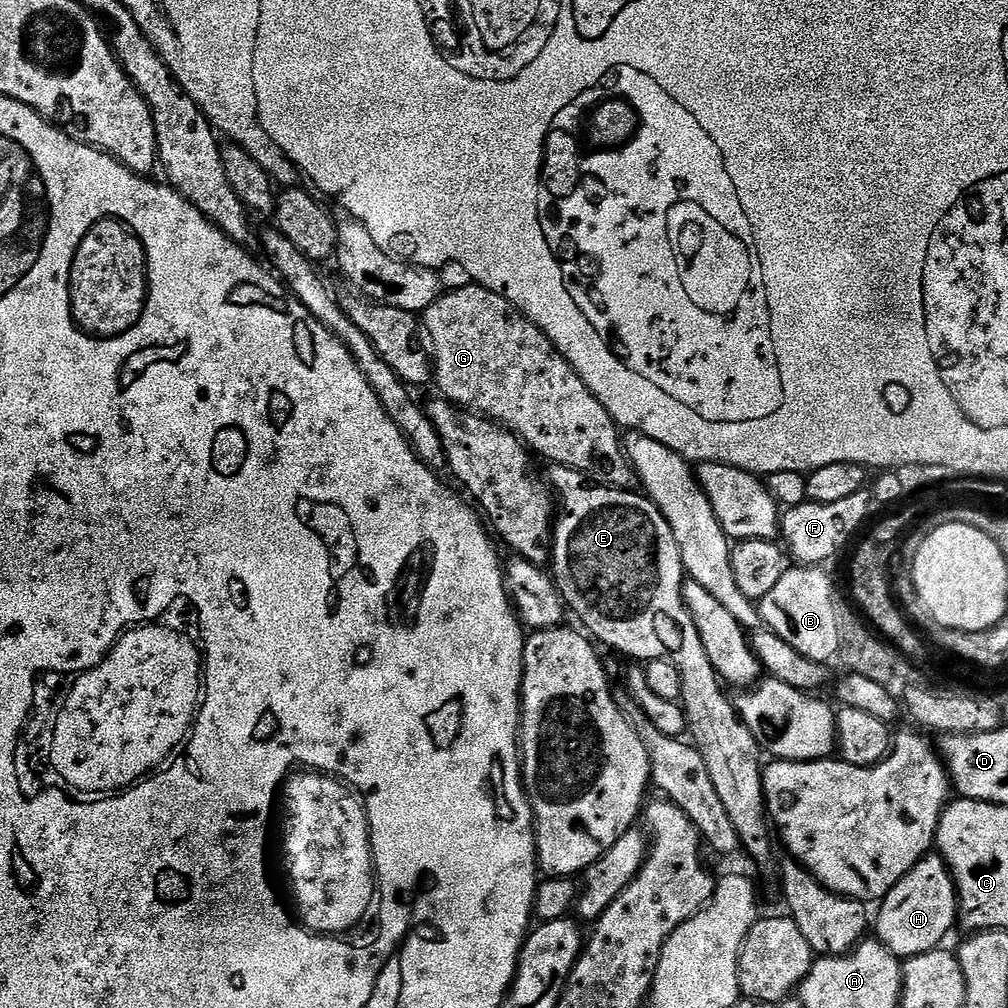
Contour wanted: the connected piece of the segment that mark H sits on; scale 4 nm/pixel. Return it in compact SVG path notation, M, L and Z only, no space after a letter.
M925 856L888 891L879 908L880 917L877 920L875 917L874 932L895 956L911 958L937 951L948 931L958 924L958 889L944 857Z

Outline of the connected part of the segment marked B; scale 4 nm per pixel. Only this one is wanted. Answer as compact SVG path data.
M820 566L790 567L778 586L758 601L758 614L764 618L763 623L768 629L774 634L778 634L778 638L782 638L790 646L794 646L794 650L798 650L798 654L819 664L831 665L832 659L839 652L841 655L842 649L845 647L844 624L842 619L840 620L840 608L836 605L836 584L824 571L825 569Z

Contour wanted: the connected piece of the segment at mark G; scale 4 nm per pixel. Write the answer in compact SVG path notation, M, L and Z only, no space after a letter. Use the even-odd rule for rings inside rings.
M469 282L461 288L454 289L453 292L445 292L434 301L434 303L422 313L422 328L432 339L432 344L436 347L436 356L434 352L434 384L440 387L439 395L445 400L451 400L453 404L460 408L467 408L469 412L477 413L487 419L495 420L497 424L503 424L509 432L516 433L525 445L533 453L545 456L548 462L552 464L561 464L567 468L578 470L586 474L589 480L596 481L597 484L607 484L610 488L635 489L638 484L636 469L632 466L632 461L628 459L628 453L625 449L622 439L621 429L618 427L612 415L594 398L594 394L582 382L582 378L570 366L567 358L560 355L560 352L552 343L550 338L534 322L530 322L521 314L516 307L512 305L511 300L502 298L502 294L494 294L494 290L486 290L480 284Z

